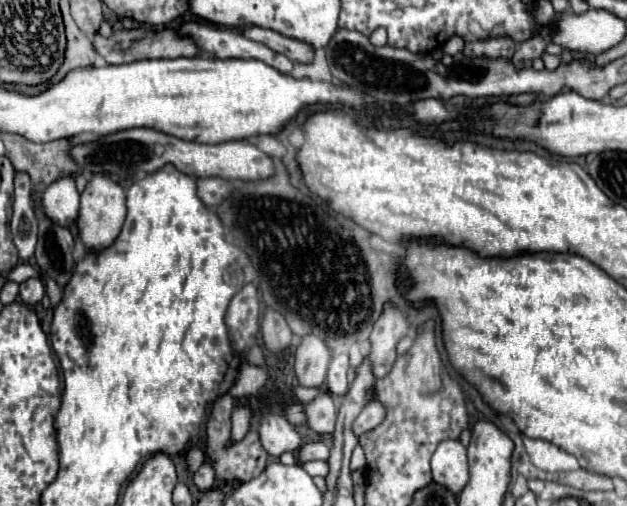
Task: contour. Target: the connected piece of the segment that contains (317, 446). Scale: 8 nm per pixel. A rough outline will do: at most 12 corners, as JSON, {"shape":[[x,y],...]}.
{"shape":[[309,442],[297,450],[299,464],[327,460],[329,446]]}

